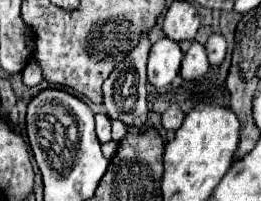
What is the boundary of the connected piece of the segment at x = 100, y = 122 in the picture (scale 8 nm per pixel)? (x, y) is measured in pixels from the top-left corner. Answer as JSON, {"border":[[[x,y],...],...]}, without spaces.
{"border":[[[101,113],[95,115],[95,129],[97,129],[99,143],[111,141],[111,119],[107,115],[101,115]]]}

